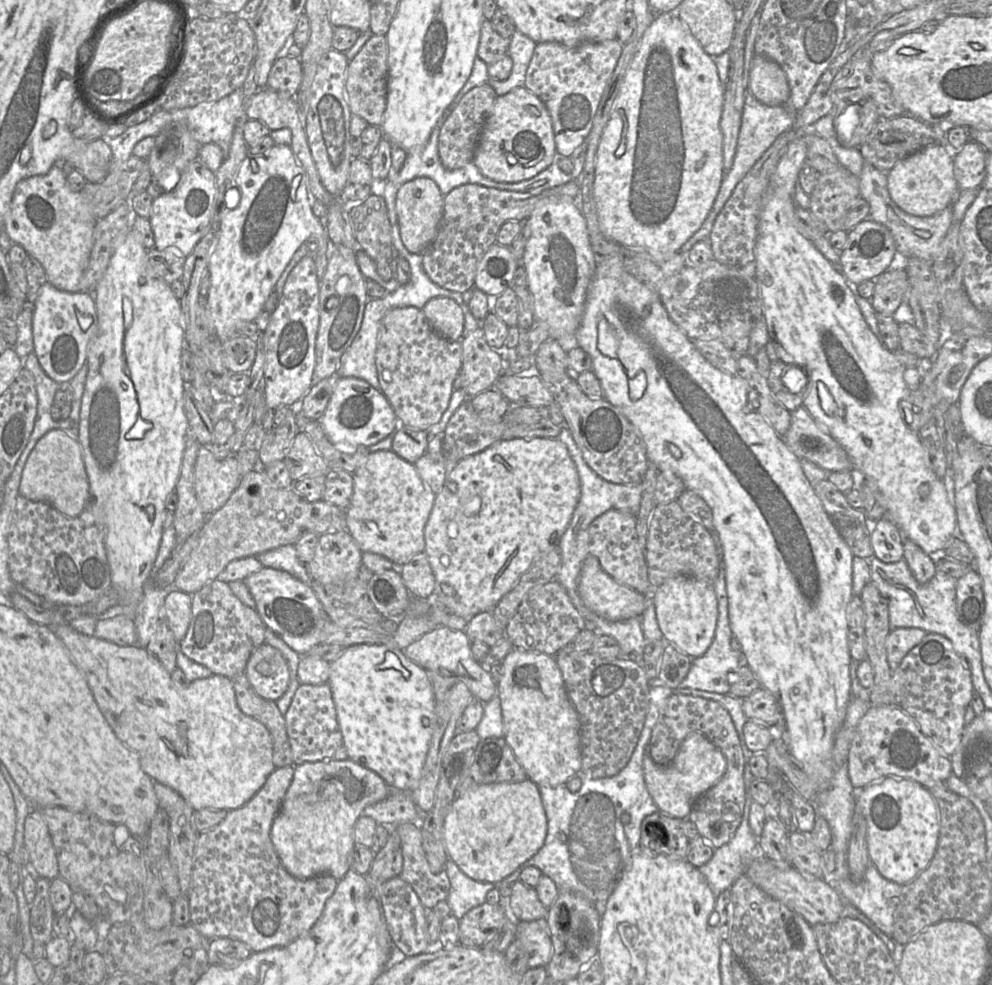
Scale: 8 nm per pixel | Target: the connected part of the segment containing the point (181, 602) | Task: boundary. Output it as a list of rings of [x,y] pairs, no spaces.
[[[176,590],[166,596],[161,607],[161,620],[167,622],[178,642],[182,641],[188,631],[191,613],[191,594]]]

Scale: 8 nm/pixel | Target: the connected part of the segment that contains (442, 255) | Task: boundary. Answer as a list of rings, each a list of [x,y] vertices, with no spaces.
[[[576,179],[538,195],[480,184],[464,184],[452,189],[444,196],[443,215],[437,234],[421,254],[425,273],[436,285],[450,291],[463,293],[475,287],[478,263],[490,246],[496,243],[497,233],[506,221],[525,221],[543,200],[554,196],[575,198],[577,193]]]

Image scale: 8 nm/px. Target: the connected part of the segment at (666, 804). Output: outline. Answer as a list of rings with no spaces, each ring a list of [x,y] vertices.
[[[700,733],[687,736],[668,765],[661,766],[654,762],[648,746],[643,758],[645,784],[658,810],[683,820],[688,818],[694,801],[722,778],[726,767],[726,759],[720,749]]]

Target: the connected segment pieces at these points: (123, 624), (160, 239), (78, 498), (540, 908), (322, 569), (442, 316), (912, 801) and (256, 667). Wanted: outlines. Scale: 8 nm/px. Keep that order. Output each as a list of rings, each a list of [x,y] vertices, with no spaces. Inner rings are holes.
[[[127,615],[97,619],[93,636],[119,646],[137,645],[133,617]]]
[[[199,159],[190,162],[181,172],[177,186],[170,192],[162,192],[153,199],[150,225],[154,234],[155,248],[176,248],[184,257],[194,249],[209,230],[216,200],[215,173]]]
[[[52,429],[45,433],[27,458],[21,476],[19,494],[31,501],[47,503],[67,517],[78,516],[91,497],[78,440],[61,429]]]
[[[519,880],[512,884],[508,911],[515,921],[547,920],[548,916],[548,908],[541,903],[536,890]]]
[[[347,530],[322,533],[313,559],[305,564],[312,579],[321,584],[343,584],[353,579],[362,565],[362,551]]]
[[[436,297],[422,308],[431,326],[444,338],[461,341],[464,329],[462,308],[451,298]]]
[[[888,776],[856,789],[855,808],[866,821],[870,862],[884,878],[905,885],[929,866],[938,844],[939,807],[924,785]]]
[[[263,643],[251,654],[245,674],[260,697],[276,701],[286,691],[290,672],[281,652]]]

